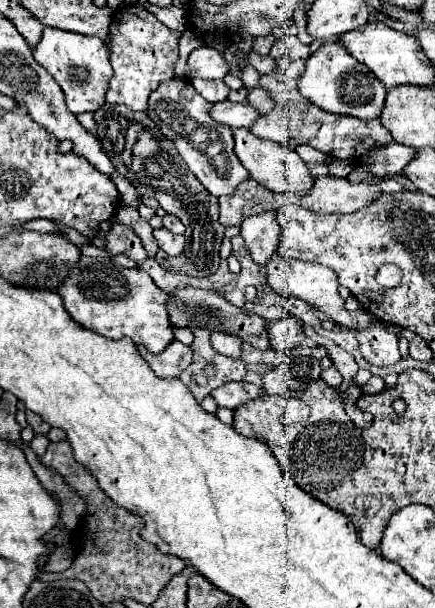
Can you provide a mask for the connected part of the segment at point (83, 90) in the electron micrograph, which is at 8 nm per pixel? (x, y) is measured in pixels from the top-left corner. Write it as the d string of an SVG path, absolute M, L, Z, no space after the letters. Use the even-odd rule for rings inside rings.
M46 26L40 42L32 46L32 52L34 58L40 62L40 66L44 66L60 84L66 96L66 106L72 114L78 116L82 112L94 112L104 104L104 94L112 78L112 66L108 60L108 50L100 38Z

